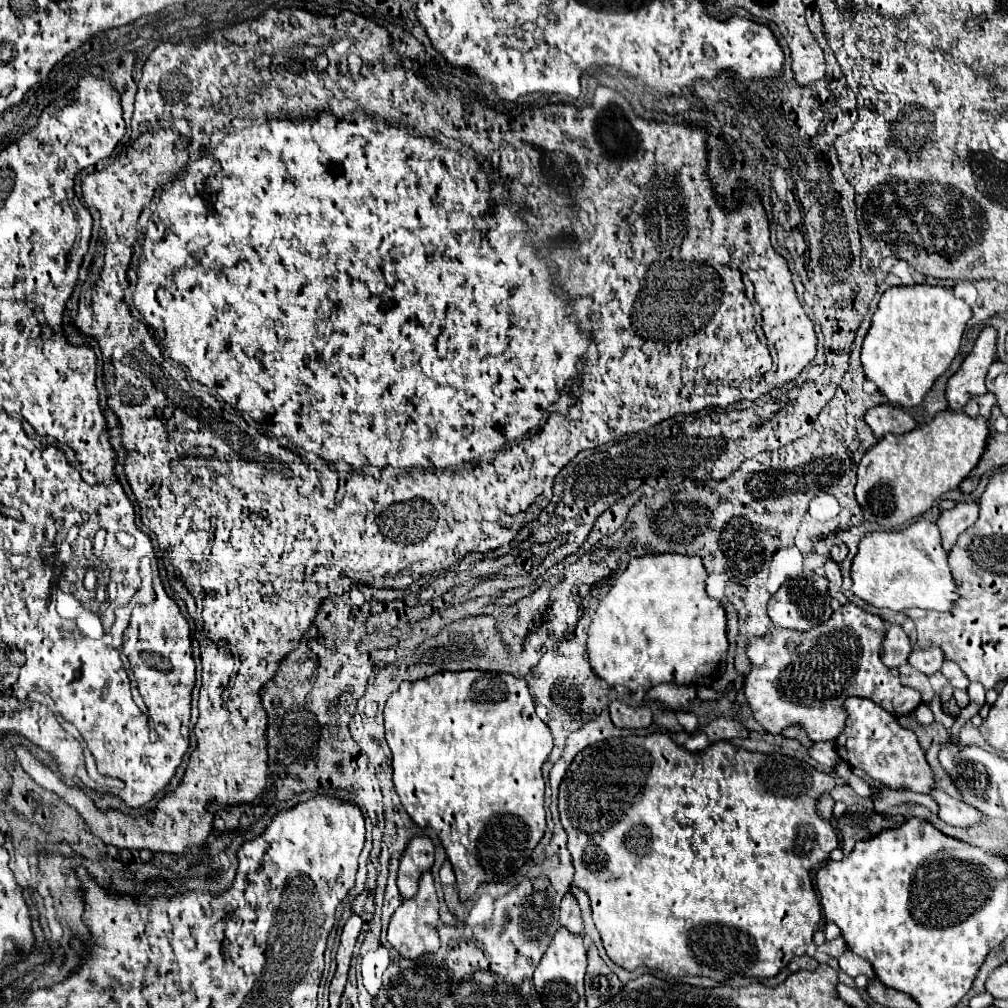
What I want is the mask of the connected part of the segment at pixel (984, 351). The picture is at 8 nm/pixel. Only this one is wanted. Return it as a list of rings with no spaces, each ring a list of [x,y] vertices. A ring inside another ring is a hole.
[[[988,326],[980,332],[972,352],[964,358],[958,372],[946,382],[946,400],[950,410],[962,410],[970,398],[986,394],[984,378],[990,364],[996,360],[994,350],[996,330]]]

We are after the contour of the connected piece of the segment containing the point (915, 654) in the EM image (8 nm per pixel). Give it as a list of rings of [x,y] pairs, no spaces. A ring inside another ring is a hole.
[[[914,648],[908,656],[908,664],[914,666],[916,670],[920,670],[922,674],[934,674],[940,670],[942,662],[944,662],[944,654],[940,652],[940,648]]]

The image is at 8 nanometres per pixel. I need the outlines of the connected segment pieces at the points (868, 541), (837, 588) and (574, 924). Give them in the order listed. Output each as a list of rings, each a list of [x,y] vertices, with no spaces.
[[[916,520],[914,524],[898,532],[870,532],[860,540],[858,554],[852,562],[852,592],[876,608],[890,608],[894,612],[902,612],[908,608],[948,612],[956,600],[956,584],[952,580],[946,558],[948,554],[940,546],[940,532],[934,522]]]
[[[828,560],[824,568],[826,568],[830,596],[836,598],[840,604],[848,604],[848,598],[842,594],[842,574],[840,574],[840,566],[834,560]]]
[[[566,894],[560,904],[560,924],[568,928],[572,934],[582,934],[582,918],[580,918],[580,908],[578,902],[572,894]]]

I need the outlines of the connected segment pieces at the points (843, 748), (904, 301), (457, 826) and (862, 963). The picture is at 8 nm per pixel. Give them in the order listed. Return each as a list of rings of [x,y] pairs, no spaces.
[[[848,698],[846,710],[846,728],[836,738],[836,750],[844,762],[848,762],[852,768],[864,770],[872,780],[878,780],[882,786],[894,790],[930,794],[936,788],[932,768],[926,762],[924,750],[920,748],[916,734],[912,730],[902,728],[890,712],[886,712],[878,704],[872,704],[872,700]]]
[[[930,284],[888,288],[878,302],[870,330],[862,342],[862,366],[866,378],[872,380],[878,386],[878,390],[896,406],[912,408],[922,404],[922,398],[932,388],[934,380],[946,372],[946,368],[958,354],[960,338],[970,316],[972,316],[970,306],[964,300],[956,298],[950,288]]]
[[[464,670],[464,672],[438,672],[430,678],[414,680],[414,682],[402,682],[400,688],[386,700],[384,708],[384,736],[392,750],[392,768],[394,768],[394,786],[400,796],[400,802],[404,810],[410,814],[410,818],[425,828],[429,827],[438,834],[438,838],[444,844],[444,850],[448,854],[448,860],[452,862],[456,884],[460,892],[460,900],[466,902],[472,898],[476,888],[486,882],[504,882],[510,878],[532,854],[534,846],[540,842],[546,830],[546,810],[544,810],[544,780],[542,780],[542,764],[552,752],[552,734],[550,728],[536,716],[534,702],[528,692],[526,680],[516,678],[512,674],[500,674],[500,672],[482,672],[482,670]]]
[[[846,950],[846,952],[838,958],[838,966],[840,966],[842,972],[846,972],[846,974],[852,976],[852,978],[858,976],[858,974],[864,974],[864,976],[868,976],[868,978],[874,978],[872,966],[870,966],[864,958],[856,956],[856,954],[850,952],[850,950]]]

